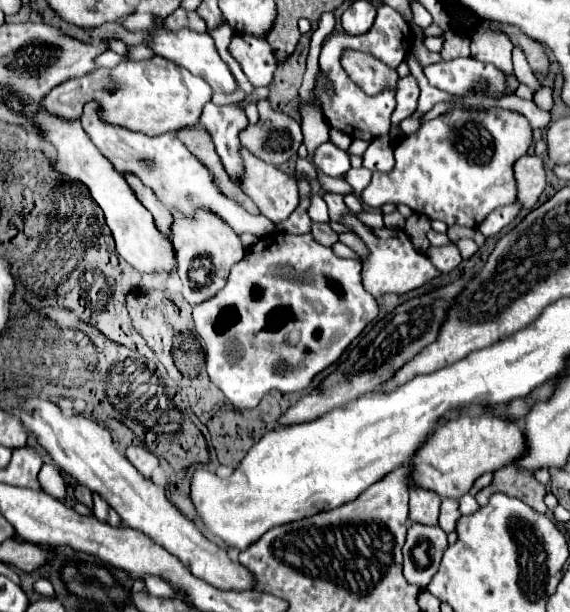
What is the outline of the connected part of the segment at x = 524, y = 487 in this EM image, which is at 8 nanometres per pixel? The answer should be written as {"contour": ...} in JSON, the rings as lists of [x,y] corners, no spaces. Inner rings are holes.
{"contour":[[[507,465],[505,469],[497,469],[495,481],[489,487],[481,489],[475,495],[475,499],[477,499],[479,505],[485,505],[487,499],[497,491],[507,493],[511,497],[517,497],[517,499],[525,501],[527,505],[539,509],[541,513],[547,511],[545,503],[543,503],[543,497],[545,497],[547,491],[539,481],[535,481],[533,473],[529,473],[529,471],[521,471],[521,469],[515,469],[511,465]]]}

